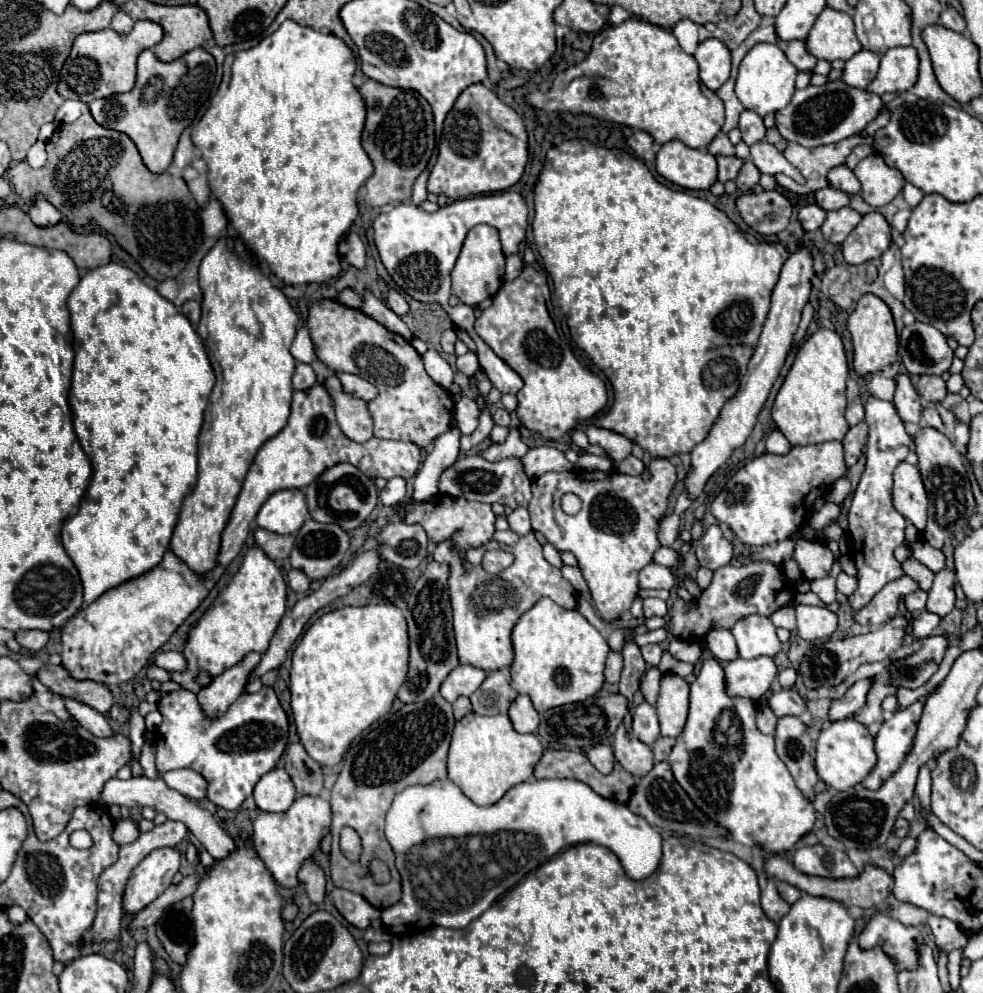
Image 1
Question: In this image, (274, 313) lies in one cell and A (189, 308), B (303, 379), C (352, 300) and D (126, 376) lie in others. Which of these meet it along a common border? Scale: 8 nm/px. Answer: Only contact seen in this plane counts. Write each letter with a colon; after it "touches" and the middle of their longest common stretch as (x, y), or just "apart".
A: touches (200, 313)
B: touches (292, 375)
C: apart
D: touches (199, 432)

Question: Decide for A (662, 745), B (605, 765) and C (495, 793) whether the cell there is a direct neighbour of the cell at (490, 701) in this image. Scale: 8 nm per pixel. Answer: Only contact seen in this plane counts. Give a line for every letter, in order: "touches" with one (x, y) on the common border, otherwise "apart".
A: apart
B: apart
C: touches (488, 715)

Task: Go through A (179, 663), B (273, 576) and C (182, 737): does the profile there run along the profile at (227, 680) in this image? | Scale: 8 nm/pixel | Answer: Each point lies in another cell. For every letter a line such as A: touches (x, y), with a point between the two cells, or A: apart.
A: apart
B: touches (237, 662)
C: touches (213, 716)

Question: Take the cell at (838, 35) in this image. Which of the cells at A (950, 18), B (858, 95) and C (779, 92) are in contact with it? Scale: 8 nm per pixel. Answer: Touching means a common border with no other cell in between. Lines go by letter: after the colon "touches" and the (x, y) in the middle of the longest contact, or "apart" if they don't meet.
A: apart
B: apart
C: apart

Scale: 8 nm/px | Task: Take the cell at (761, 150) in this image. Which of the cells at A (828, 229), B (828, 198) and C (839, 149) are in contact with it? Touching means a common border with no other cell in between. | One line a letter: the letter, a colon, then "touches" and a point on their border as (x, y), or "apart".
A: apart
B: apart
C: touches (792, 164)

